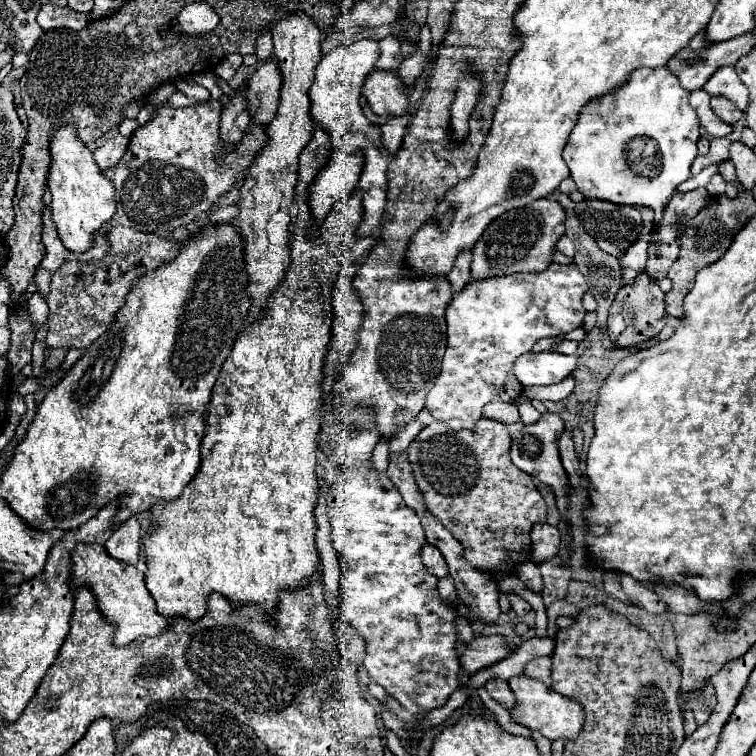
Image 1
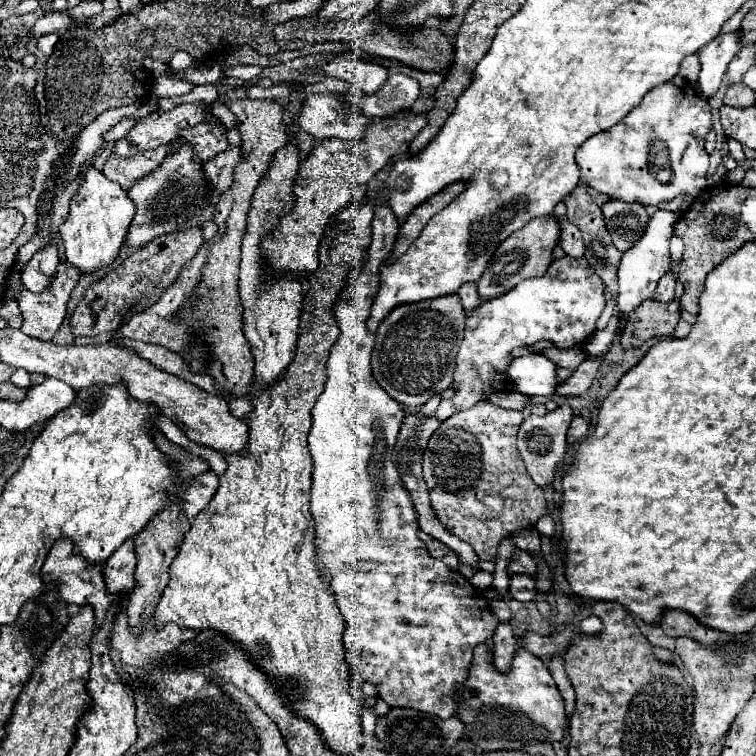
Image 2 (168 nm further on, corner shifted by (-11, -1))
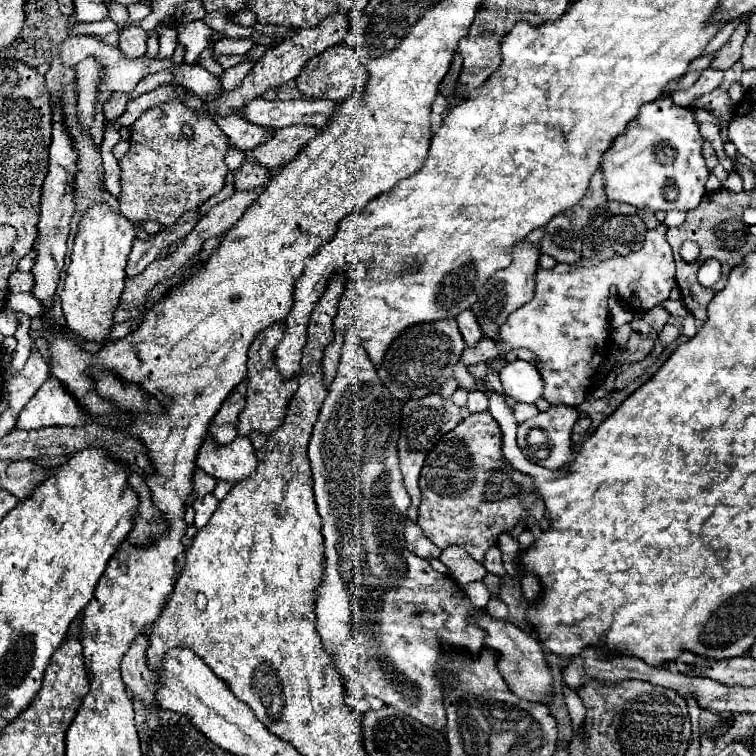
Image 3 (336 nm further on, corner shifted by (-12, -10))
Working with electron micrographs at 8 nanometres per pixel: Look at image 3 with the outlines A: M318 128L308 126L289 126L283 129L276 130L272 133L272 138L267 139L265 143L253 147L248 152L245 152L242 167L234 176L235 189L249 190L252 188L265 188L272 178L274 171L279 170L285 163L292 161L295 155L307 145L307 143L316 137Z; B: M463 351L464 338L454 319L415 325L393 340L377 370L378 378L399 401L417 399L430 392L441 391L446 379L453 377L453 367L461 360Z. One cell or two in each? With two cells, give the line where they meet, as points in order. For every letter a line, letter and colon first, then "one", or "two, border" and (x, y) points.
A: two, border (243, 162), (257, 162), (261, 166), (273, 171)
B: one

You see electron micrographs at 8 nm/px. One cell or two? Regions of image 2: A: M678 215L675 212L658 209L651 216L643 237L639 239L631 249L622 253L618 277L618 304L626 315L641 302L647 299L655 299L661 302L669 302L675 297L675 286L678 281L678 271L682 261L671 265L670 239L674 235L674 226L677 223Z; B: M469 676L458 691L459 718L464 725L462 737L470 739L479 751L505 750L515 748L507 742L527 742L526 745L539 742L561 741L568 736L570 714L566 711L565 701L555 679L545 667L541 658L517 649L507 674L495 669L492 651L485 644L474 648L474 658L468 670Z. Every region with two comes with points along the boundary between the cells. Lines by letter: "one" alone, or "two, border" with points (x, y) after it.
A: two, border (672, 267), (658, 280), (653, 292), (653, 298)
B: one

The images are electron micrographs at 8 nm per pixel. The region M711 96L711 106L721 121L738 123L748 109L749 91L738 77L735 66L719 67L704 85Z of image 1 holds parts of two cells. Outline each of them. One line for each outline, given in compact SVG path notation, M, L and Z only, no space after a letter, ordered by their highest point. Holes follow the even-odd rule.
M735 66L719 67L708 79L704 88L711 97L727 97L740 111L745 112L749 104L749 91L738 77Z
M711 97L711 106L716 116L720 117L721 121L727 122L729 125L738 123L740 117L744 114L727 97Z

